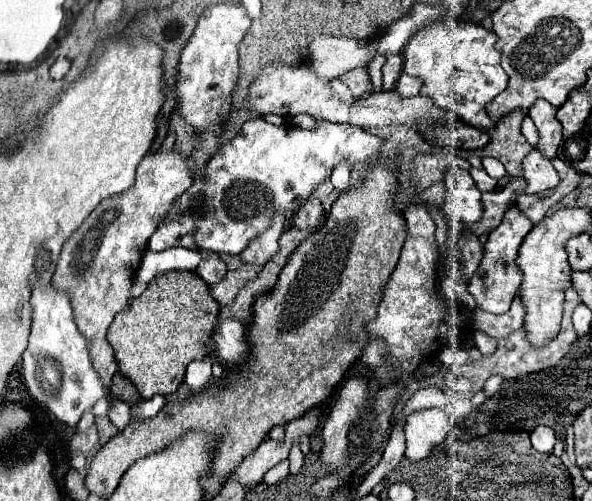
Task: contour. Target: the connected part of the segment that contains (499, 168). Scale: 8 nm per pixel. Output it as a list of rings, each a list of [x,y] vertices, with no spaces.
[[[482,157],[482,165],[486,169],[486,173],[494,179],[502,179],[508,175],[508,171],[504,169],[504,165],[498,161],[498,159],[492,159],[492,157]]]

